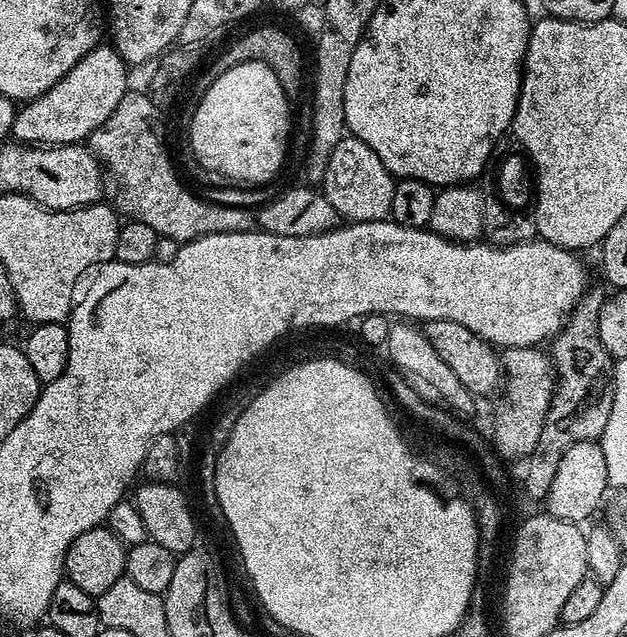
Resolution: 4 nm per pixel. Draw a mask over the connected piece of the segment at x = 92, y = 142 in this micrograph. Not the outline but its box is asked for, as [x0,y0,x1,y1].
[87,93,255,244]

